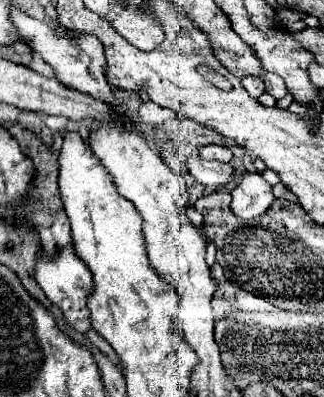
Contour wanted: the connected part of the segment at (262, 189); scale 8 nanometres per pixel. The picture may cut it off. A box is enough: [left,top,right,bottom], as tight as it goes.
[230,174,274,220]

